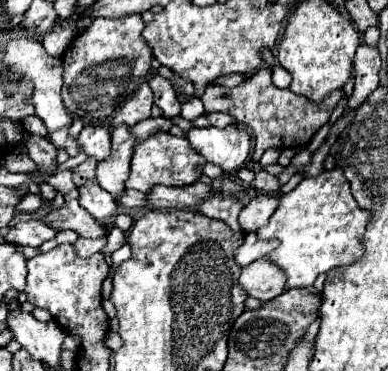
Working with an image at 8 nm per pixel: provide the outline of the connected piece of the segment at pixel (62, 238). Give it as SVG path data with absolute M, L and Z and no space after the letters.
M59 231L53 239L49 239L47 243L43 243L39 249L41 251L49 251L49 249L61 245L61 243L75 243L75 241L77 241L77 233L73 233L73 231Z

